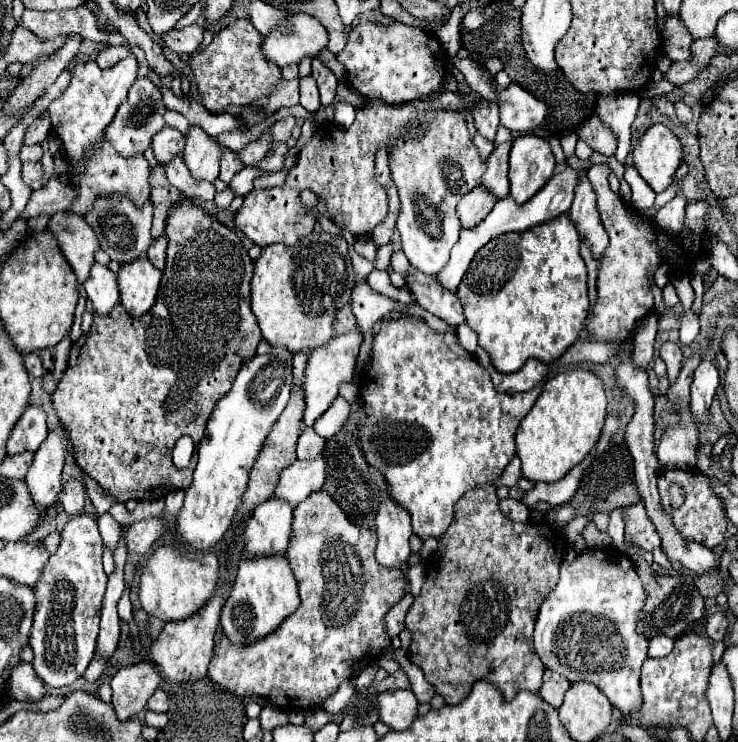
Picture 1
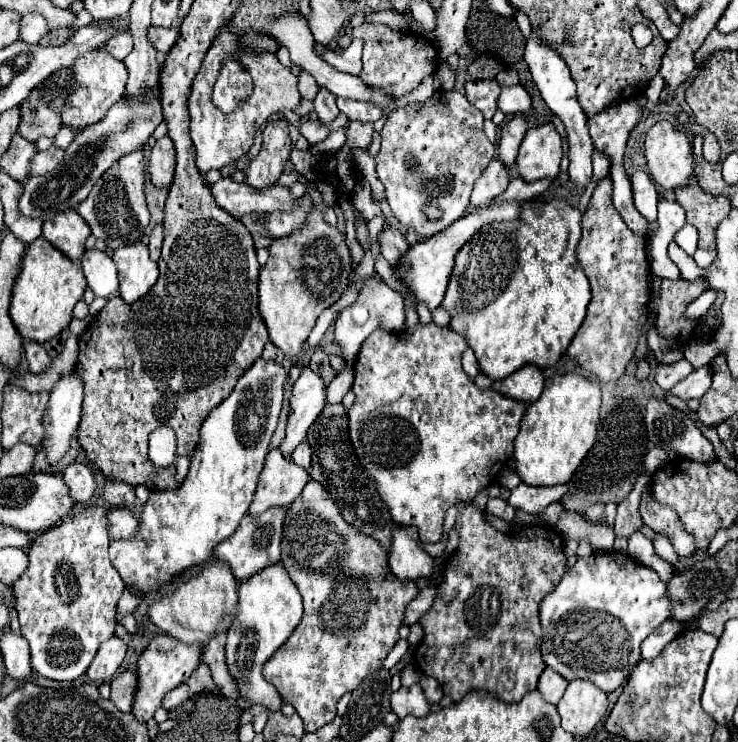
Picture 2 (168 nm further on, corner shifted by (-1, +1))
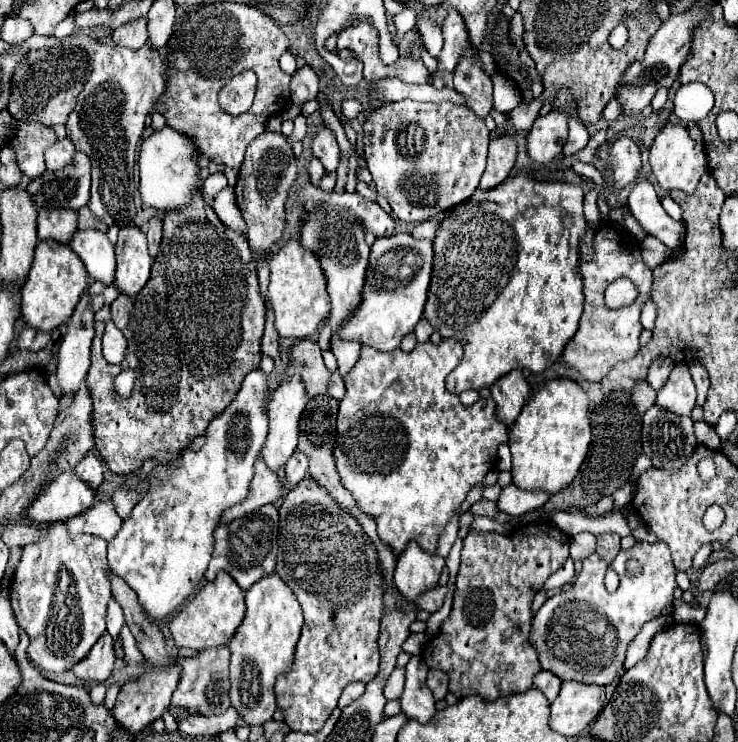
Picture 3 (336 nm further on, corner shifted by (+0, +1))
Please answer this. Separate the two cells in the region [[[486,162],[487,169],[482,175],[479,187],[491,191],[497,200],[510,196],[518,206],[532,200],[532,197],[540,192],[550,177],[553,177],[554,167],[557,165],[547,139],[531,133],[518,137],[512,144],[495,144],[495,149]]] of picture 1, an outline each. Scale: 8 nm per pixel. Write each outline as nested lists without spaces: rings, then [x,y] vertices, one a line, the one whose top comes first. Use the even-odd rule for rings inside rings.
[[[531,133],[518,137],[509,154],[509,196],[518,206],[532,200],[553,177],[556,165],[547,139]]]
[[[495,144],[495,149],[488,156],[487,169],[482,175],[479,187],[484,187],[491,191],[497,200],[505,199],[509,196],[509,154],[512,144]]]

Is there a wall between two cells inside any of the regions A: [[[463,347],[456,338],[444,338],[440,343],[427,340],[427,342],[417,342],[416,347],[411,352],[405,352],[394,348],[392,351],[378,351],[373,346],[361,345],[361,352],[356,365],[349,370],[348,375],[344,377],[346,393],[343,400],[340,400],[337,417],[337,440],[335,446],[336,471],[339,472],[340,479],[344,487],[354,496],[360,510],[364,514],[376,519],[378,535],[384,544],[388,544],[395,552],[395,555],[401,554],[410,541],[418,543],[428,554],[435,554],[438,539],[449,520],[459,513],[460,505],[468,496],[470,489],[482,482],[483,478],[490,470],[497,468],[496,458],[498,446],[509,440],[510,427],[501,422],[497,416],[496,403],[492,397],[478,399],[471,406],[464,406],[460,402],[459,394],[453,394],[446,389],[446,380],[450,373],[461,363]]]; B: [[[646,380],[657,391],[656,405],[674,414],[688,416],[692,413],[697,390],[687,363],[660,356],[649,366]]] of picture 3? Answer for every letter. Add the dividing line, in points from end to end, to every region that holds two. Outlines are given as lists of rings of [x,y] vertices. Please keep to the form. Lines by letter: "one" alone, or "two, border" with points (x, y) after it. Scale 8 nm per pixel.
A: one
B: two, border (677, 363), (667, 377), (657, 391)

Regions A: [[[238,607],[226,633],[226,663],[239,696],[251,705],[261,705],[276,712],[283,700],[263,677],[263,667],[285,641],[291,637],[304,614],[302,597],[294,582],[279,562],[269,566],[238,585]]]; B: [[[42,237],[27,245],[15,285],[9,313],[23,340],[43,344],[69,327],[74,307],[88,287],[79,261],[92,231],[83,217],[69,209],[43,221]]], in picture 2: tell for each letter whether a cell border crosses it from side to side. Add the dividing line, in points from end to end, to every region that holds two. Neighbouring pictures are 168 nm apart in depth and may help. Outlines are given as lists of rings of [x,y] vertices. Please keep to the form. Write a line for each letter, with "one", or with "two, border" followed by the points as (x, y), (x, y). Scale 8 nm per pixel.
A: one
B: two, border (42, 237), (71, 259), (78, 262)

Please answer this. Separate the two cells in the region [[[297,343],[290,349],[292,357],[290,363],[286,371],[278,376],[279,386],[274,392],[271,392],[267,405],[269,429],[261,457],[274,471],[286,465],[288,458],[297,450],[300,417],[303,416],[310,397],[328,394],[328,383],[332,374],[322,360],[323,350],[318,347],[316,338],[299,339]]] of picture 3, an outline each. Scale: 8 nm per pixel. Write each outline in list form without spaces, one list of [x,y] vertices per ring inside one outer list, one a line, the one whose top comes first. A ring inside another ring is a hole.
[[[316,338],[299,339],[297,343],[290,349],[292,358],[286,371],[278,376],[279,383],[300,377],[307,387],[308,397],[327,395],[332,372],[322,360],[323,350],[318,347]]]
[[[293,377],[291,380],[279,383],[278,388],[271,392],[267,405],[268,437],[261,451],[261,457],[271,470],[277,471],[282,465],[286,465],[288,458],[297,450],[300,417],[303,416],[309,400],[307,387],[300,377]]]

